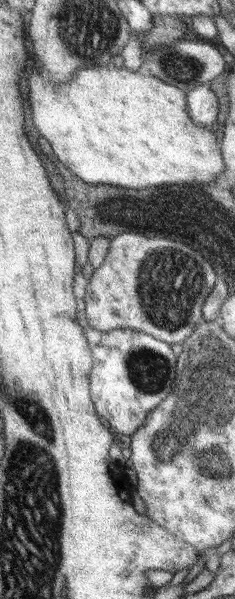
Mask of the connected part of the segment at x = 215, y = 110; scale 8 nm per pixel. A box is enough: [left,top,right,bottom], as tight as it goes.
[186,85,219,128]

